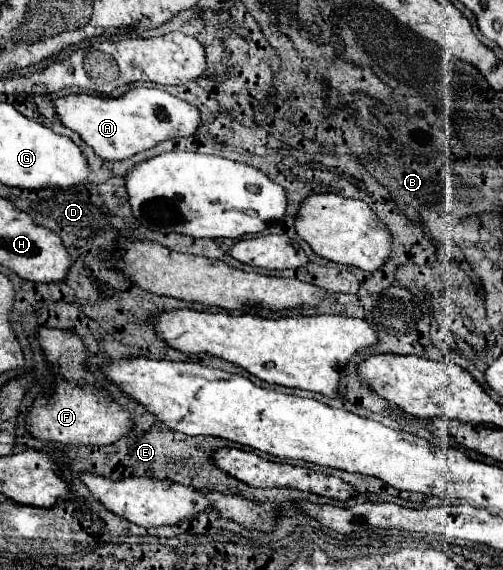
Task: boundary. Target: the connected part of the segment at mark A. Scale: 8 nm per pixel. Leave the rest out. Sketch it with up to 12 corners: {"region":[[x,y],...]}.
{"region":[[157,89],[69,95],[55,109],[99,157],[189,137],[201,111]]}

